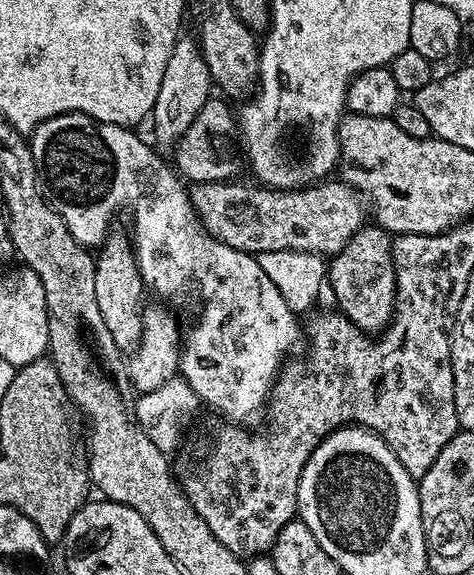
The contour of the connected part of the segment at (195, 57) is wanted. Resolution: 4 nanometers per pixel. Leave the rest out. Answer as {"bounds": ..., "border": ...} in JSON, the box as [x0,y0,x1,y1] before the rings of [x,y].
{"bounds":[151,36,212,151],"border":[[[180,36],[167,61],[166,70],[163,71],[159,93],[155,99],[155,107],[151,114],[153,121],[153,138],[156,148],[161,151],[172,150],[179,138],[195,121],[195,117],[202,110],[203,103],[209,100],[212,91],[212,77],[206,61],[202,57],[200,46],[193,38]]]}

